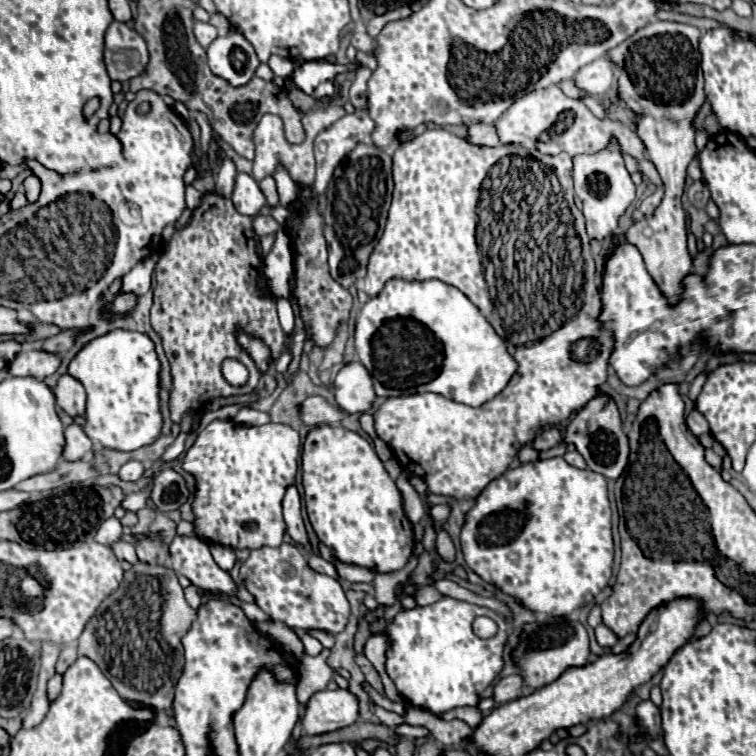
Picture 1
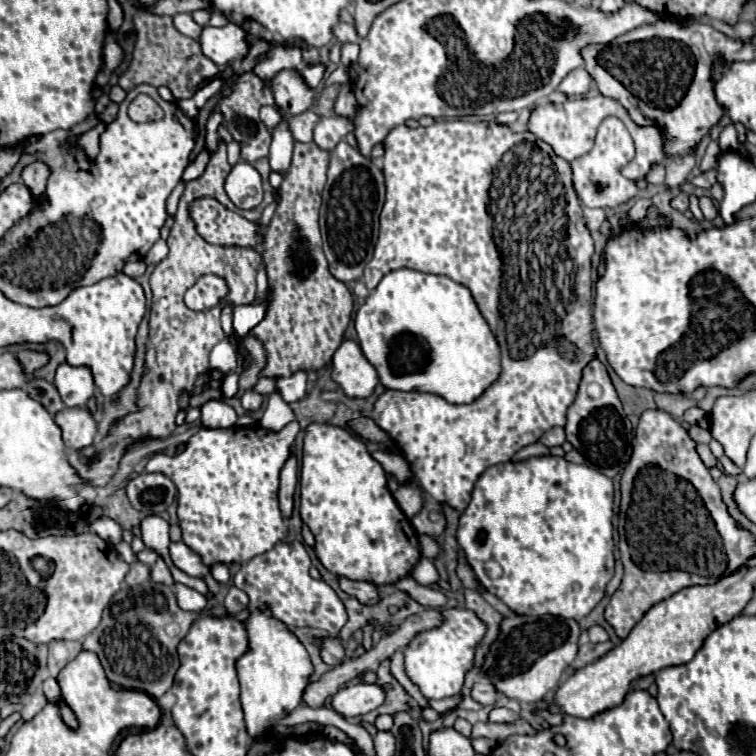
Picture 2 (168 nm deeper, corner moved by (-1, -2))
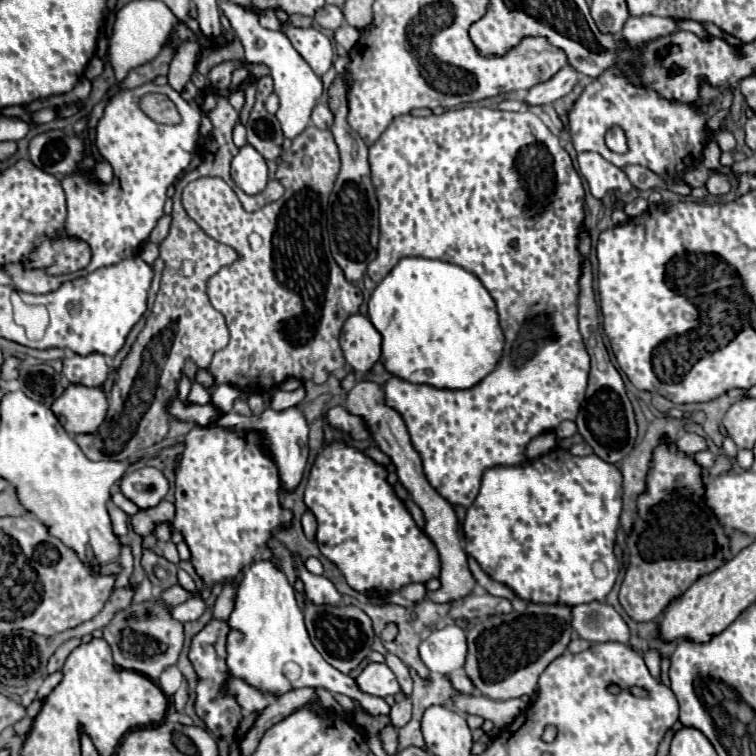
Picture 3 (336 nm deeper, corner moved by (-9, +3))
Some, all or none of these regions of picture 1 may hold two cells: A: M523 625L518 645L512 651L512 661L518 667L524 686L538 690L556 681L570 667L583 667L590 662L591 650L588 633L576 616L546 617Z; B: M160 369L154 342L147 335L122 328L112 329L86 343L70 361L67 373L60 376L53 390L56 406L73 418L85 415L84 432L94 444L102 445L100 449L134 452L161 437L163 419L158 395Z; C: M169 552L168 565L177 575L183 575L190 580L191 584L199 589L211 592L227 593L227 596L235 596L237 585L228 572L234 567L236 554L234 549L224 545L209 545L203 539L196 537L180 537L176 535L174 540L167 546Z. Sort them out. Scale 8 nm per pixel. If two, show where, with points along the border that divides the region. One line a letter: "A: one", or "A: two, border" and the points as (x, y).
A: one
B: two, border (67, 373), (73, 376), (85, 390), (85, 414)
C: two, border (209, 545), (211, 557), (227, 572)

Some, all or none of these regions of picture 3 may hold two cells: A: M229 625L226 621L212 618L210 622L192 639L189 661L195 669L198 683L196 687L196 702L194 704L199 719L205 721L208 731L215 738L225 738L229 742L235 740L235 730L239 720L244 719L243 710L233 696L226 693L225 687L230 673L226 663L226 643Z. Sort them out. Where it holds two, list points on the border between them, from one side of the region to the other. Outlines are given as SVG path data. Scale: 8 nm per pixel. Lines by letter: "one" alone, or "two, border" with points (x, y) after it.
A: one

